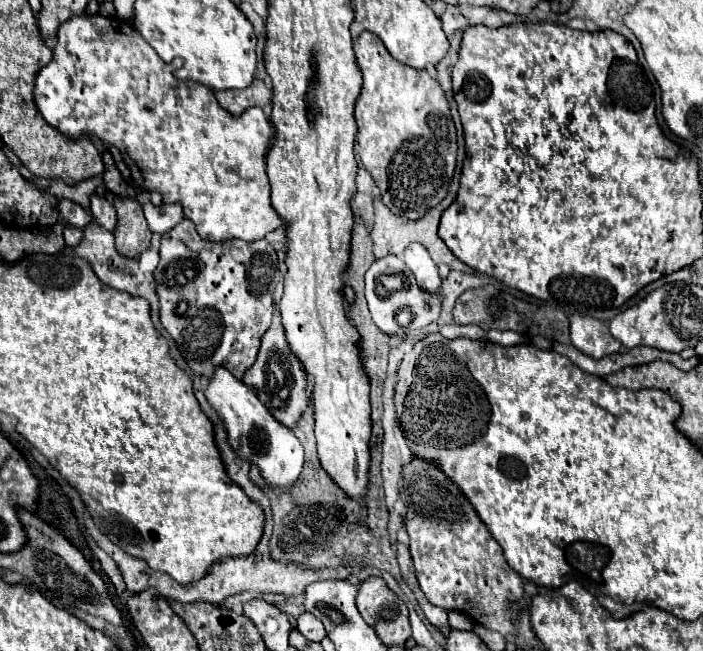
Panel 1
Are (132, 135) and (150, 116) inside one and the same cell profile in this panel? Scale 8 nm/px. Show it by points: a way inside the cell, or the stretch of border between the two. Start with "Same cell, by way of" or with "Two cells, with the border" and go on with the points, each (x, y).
Same cell, by way of (141, 126)

